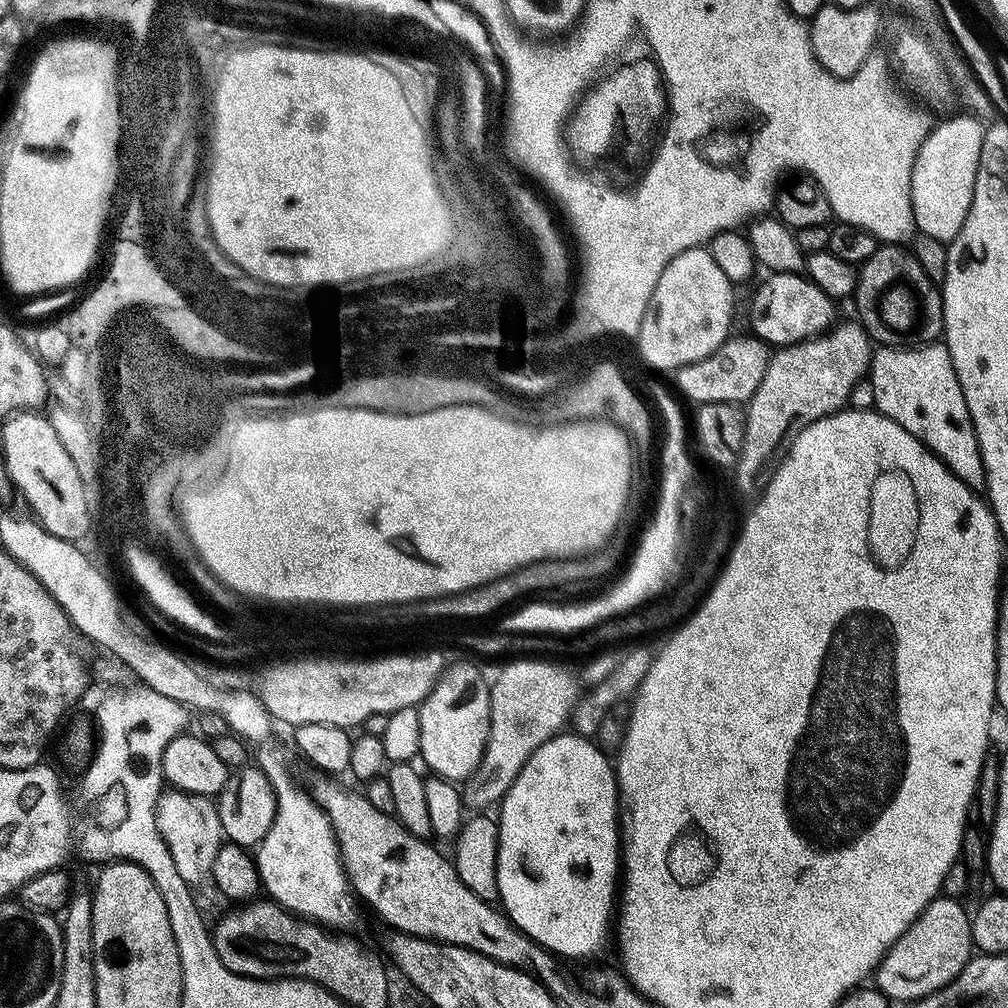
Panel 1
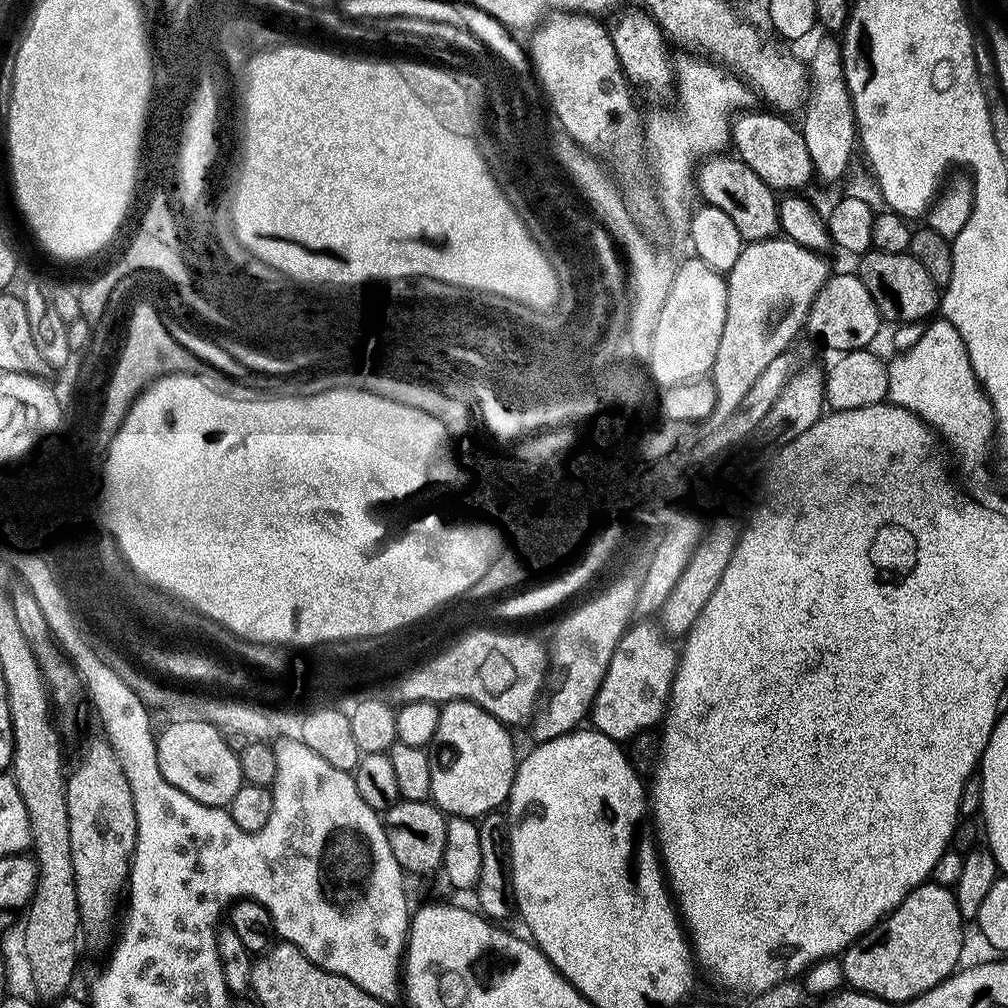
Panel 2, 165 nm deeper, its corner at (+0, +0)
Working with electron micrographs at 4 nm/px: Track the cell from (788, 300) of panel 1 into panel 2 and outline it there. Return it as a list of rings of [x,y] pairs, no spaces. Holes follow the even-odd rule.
[[[855,271],[840,272],[829,275],[828,280],[818,290],[814,302],[808,311],[806,332],[817,336],[828,348],[837,348],[836,352],[843,354],[860,349],[867,349],[872,339],[880,332],[882,317],[874,306],[874,298],[870,298],[870,290],[862,286]]]

